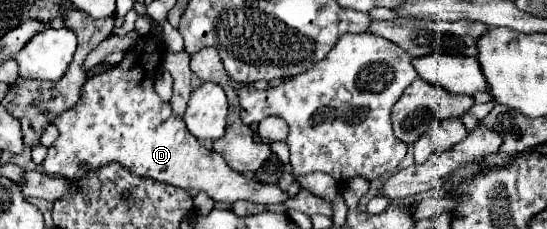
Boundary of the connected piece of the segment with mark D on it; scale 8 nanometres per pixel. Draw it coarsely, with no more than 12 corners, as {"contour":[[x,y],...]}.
{"contour":[[140,36],[50,120],[44,172],[110,162],[216,202],[264,206],[280,186],[230,170],[154,92]]}

